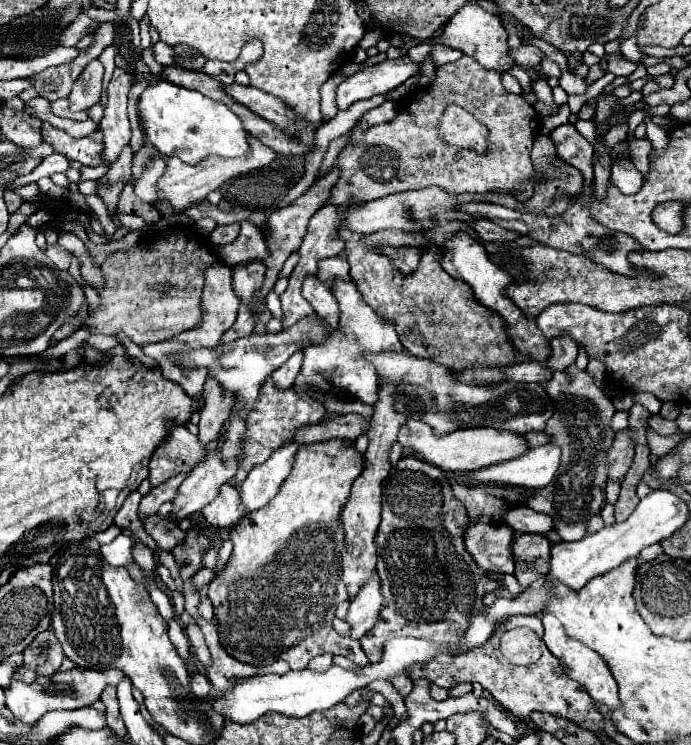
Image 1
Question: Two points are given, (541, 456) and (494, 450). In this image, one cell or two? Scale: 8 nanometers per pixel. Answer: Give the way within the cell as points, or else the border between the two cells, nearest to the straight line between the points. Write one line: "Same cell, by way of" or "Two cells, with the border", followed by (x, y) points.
Two cells, with the border (463, 476), (469, 472), (485, 469), (489, 466), (497, 465), (501, 462), (511, 461), (512, 459), (523, 457), (531, 449)

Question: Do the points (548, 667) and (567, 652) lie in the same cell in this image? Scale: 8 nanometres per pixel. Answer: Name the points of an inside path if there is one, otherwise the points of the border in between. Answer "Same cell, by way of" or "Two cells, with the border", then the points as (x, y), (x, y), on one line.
Two cells, with the border (542, 645), (545, 645), (550, 650), (550, 653), (558, 658), (568, 677), (583, 685), (585, 689)

